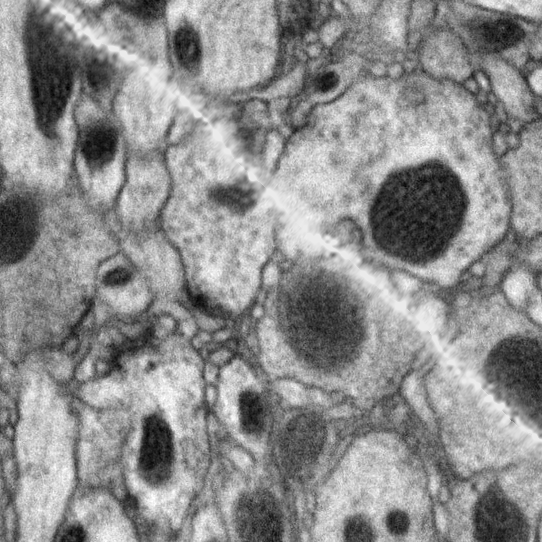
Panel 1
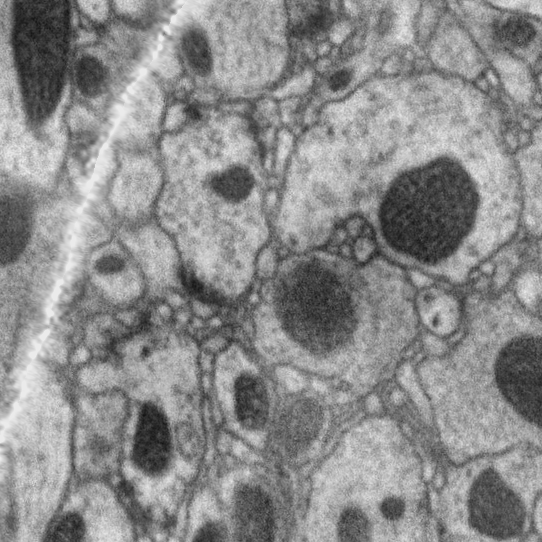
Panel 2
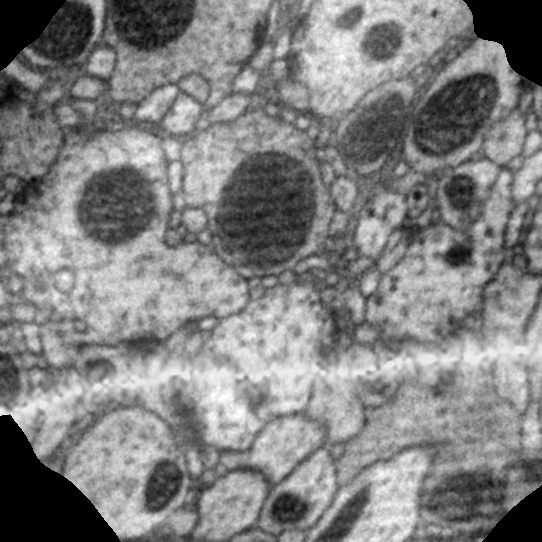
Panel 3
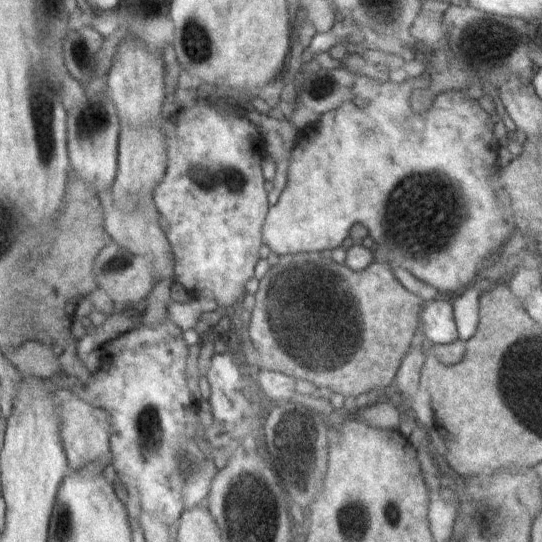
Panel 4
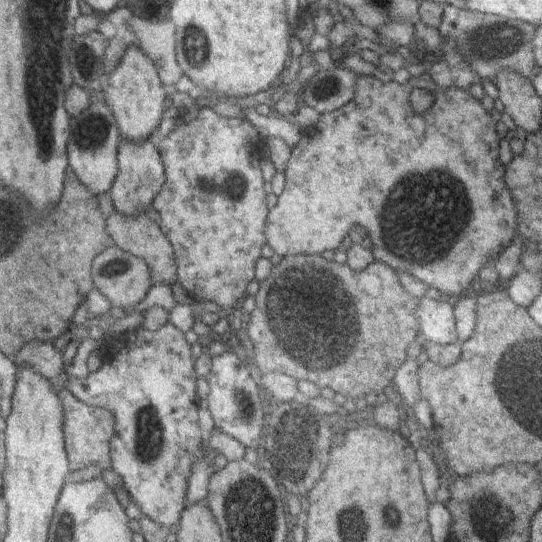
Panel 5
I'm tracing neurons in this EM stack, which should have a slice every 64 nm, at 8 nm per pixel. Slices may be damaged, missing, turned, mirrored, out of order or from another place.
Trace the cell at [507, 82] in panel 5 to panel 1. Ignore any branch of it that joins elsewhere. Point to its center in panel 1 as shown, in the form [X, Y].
[508, 84]

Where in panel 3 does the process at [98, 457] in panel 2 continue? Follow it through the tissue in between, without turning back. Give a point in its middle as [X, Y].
[511, 296]

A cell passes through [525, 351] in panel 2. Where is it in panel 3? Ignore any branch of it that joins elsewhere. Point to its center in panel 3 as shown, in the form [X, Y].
[178, 3]

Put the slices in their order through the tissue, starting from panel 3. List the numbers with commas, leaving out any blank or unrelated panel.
3, 4, 5, 1, 2

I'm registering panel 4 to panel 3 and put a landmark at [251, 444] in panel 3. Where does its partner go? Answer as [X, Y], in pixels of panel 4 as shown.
[165, 130]

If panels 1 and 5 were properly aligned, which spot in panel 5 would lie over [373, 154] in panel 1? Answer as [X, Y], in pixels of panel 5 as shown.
[380, 160]

